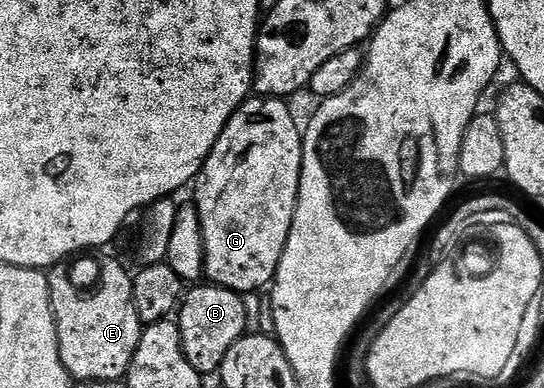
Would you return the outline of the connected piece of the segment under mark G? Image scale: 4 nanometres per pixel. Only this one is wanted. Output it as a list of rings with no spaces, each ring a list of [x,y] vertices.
[[[254,95],[247,99],[228,119],[193,186],[192,201],[198,207],[204,231],[206,277],[213,284],[223,285],[233,293],[251,295],[257,289],[265,290],[273,282],[274,272],[278,269],[292,231],[300,191],[304,133],[300,125],[298,129],[294,113],[286,105],[289,104],[285,100],[276,97]]]

